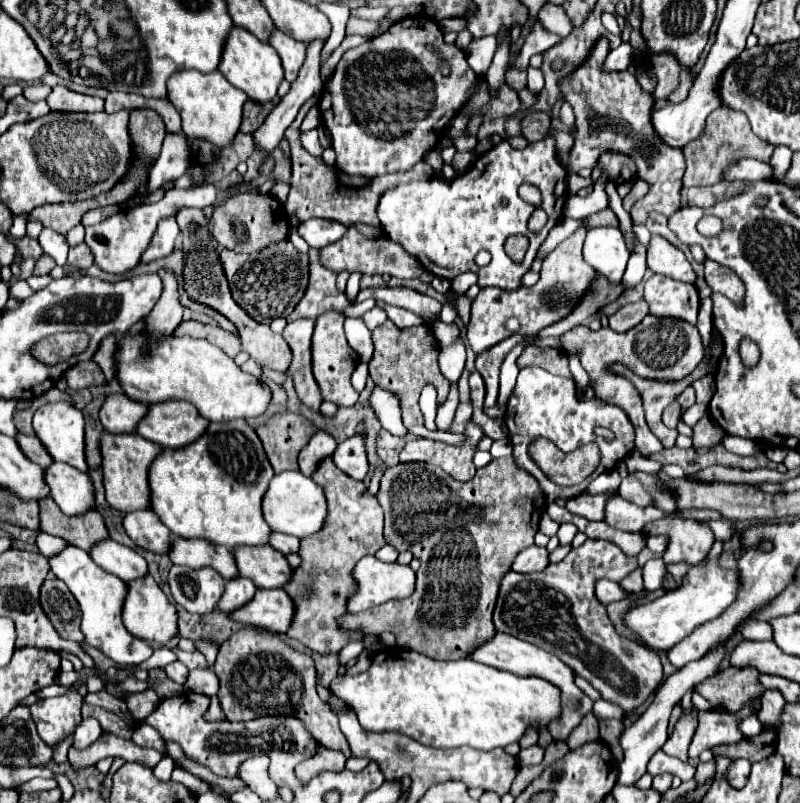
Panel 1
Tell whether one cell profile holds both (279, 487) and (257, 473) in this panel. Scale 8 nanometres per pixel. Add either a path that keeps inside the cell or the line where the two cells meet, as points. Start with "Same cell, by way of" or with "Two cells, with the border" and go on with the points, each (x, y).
Two cells, with the border (272, 532), (272, 529), (263, 517), (262, 504), (263, 497), (269, 488), (269, 483), (276, 474)

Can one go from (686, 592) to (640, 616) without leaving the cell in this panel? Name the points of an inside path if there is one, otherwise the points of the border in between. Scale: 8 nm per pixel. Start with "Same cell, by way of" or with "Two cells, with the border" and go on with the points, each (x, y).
Same cell, by way of (657, 618)

